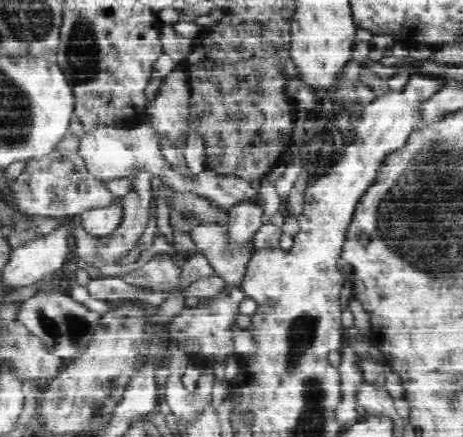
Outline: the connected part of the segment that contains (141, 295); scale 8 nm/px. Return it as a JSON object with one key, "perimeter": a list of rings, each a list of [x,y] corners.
{"perimeter":[[[121,276],[97,277],[91,279],[86,286],[88,293],[97,300],[111,303],[122,301],[140,302],[140,304],[153,304],[156,308],[165,300],[166,291],[157,289],[135,288],[123,281]]]}

